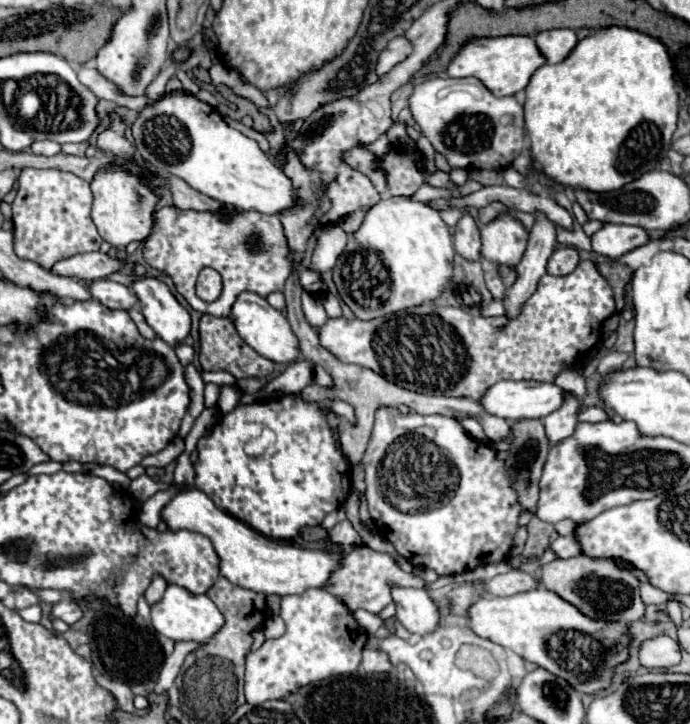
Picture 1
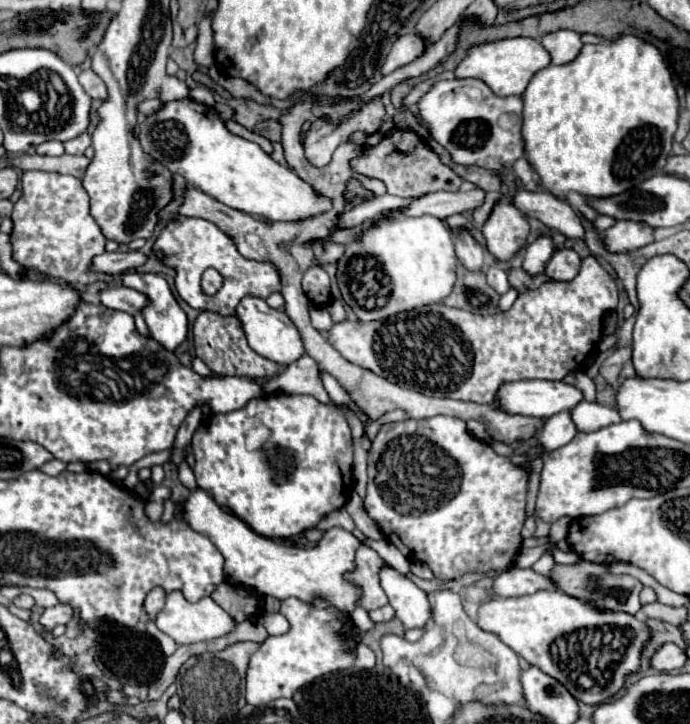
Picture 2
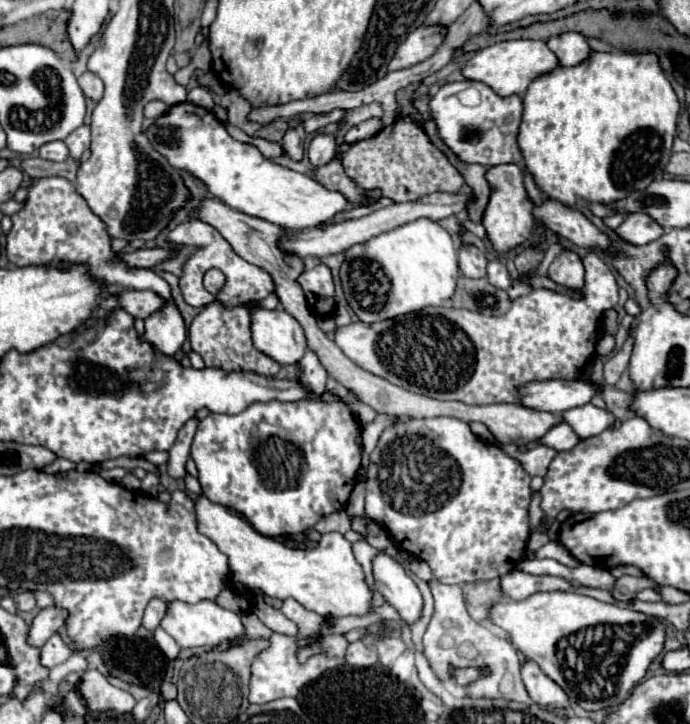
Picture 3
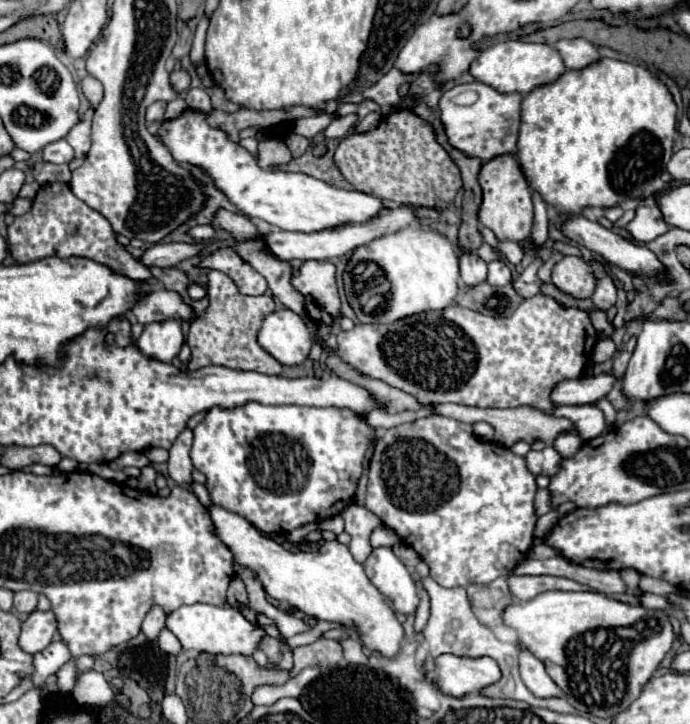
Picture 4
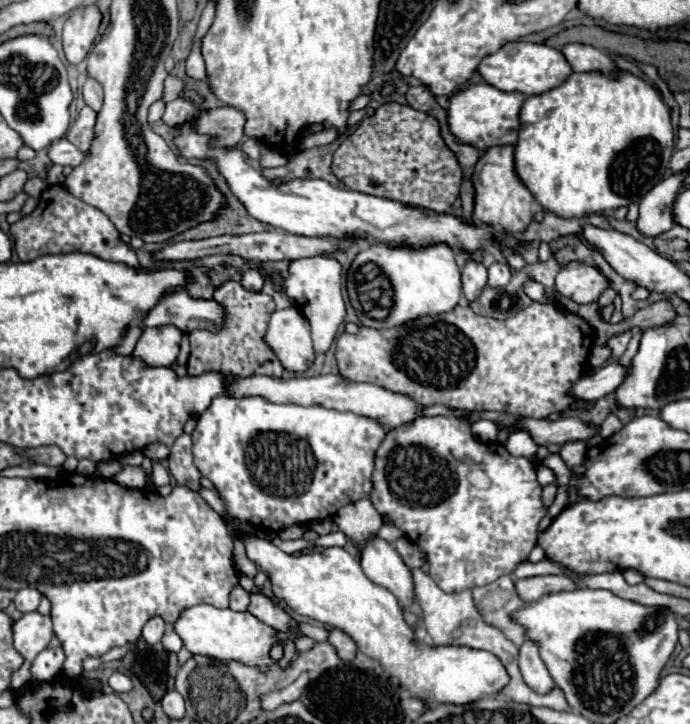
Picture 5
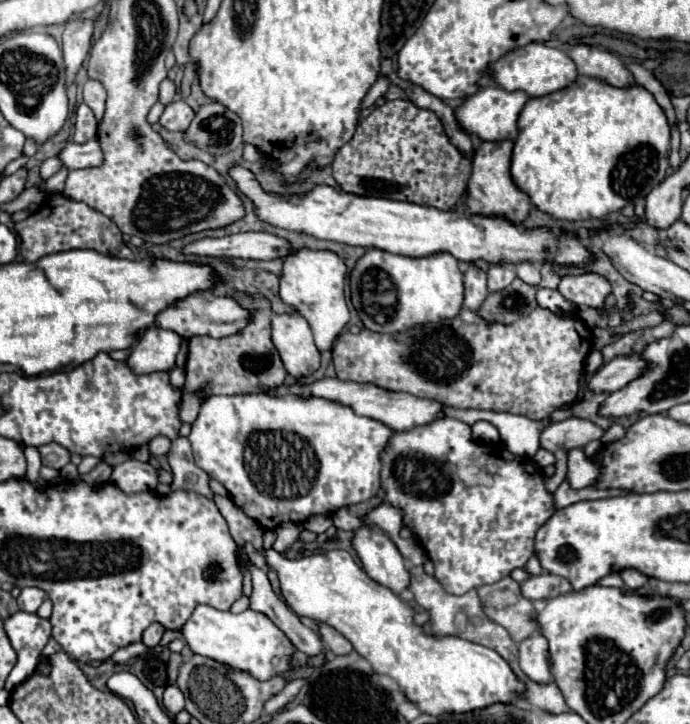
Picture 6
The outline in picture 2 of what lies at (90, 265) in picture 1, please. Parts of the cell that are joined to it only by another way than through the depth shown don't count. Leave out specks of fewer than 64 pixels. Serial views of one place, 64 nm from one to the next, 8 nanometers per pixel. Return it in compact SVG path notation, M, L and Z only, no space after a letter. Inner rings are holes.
M104 252L92 258L90 270L98 274L120 274L124 270L136 268L146 260L142 252Z

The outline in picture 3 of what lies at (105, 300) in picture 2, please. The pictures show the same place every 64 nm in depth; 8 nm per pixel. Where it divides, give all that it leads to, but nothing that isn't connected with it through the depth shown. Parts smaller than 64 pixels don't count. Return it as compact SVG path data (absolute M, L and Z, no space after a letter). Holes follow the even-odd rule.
M122 290L116 296L118 296L118 308L142 320L164 304L164 300L150 290Z

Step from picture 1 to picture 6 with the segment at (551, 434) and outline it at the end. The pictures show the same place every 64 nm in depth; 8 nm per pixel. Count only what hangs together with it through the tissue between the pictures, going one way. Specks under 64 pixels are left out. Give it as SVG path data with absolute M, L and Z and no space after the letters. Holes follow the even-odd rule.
M582 448L568 450L568 482L574 490L592 486L598 480L598 468L588 460Z

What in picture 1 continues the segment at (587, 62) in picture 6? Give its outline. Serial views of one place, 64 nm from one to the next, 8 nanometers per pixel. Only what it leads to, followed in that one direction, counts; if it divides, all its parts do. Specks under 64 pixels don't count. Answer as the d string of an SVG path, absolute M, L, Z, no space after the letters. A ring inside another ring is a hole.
M570 28L544 30L544 32L538 32L534 40L536 40L540 54L546 58L548 64L558 64L560 60L564 60L578 42L576 32Z

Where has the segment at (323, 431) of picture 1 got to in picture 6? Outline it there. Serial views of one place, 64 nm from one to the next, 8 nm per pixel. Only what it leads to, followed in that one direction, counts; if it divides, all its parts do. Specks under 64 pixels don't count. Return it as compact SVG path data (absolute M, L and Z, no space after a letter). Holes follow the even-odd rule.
M238 394L210 396L202 404L188 438L192 442L196 466L228 490L236 508L258 522L262 530L276 530L286 522L306 522L316 514L332 516L342 506L358 504L376 496L380 488L380 452L388 444L390 436L392 430L378 420L358 416L352 408L322 398Z

